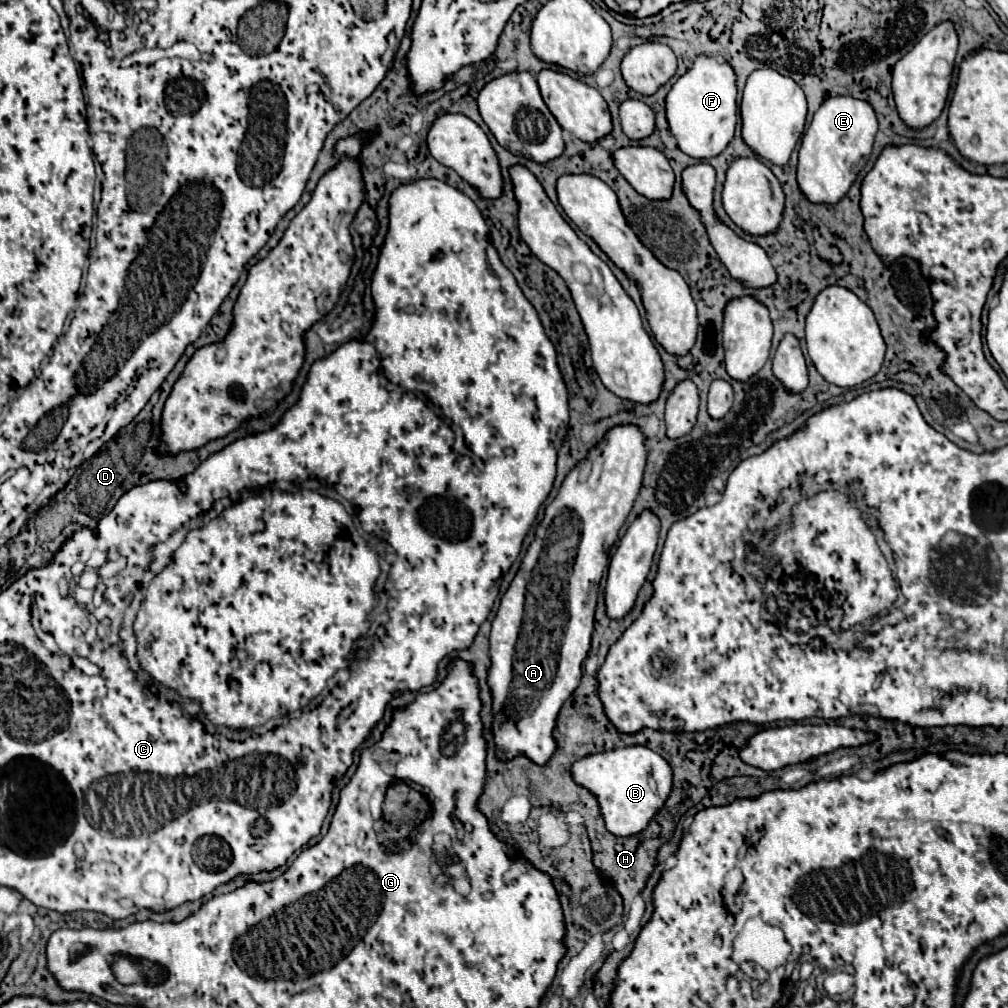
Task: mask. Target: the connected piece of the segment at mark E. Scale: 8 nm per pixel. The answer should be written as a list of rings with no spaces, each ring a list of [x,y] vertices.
[[[850,96],[828,98],[814,114],[798,152],[798,184],[806,198],[816,204],[836,204],[850,190],[868,160],[876,132],[878,118],[870,102]]]

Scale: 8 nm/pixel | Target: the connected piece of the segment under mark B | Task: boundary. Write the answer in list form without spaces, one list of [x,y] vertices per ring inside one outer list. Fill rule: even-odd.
[[[624,746],[584,756],[572,764],[570,772],[576,784],[588,788],[598,798],[606,828],[614,836],[642,832],[662,808],[672,788],[672,770],[668,762],[646,746]]]

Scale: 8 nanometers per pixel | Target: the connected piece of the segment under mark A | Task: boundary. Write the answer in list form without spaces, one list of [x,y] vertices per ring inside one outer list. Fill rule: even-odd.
[[[612,428],[604,440],[596,444],[588,456],[580,460],[566,476],[558,496],[546,508],[544,520],[536,530],[536,538],[530,544],[516,578],[500,600],[490,634],[492,664],[488,670],[488,686],[492,692],[492,734],[496,744],[496,758],[502,762],[514,760],[516,756],[526,756],[534,764],[544,766],[558,748],[554,738],[558,712],[580,684],[582,664],[590,650],[594,632],[594,610],[600,578],[608,566],[608,552],[618,540],[618,532],[626,522],[642,486],[644,466],[646,446],[640,428]]]

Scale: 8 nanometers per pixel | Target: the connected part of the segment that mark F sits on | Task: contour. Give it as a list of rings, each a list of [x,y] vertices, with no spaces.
[[[698,54],[694,64],[674,82],[666,96],[666,120],[678,148],[696,160],[708,160],[724,152],[734,138],[738,122],[736,96],[736,72],[730,62],[710,54]]]

